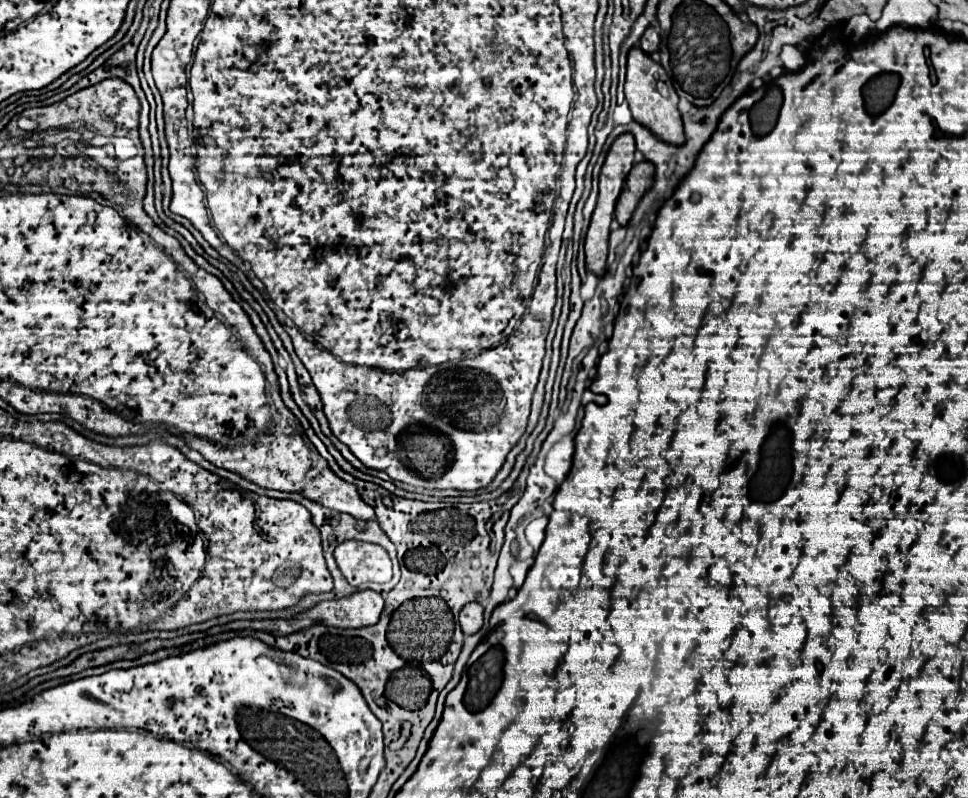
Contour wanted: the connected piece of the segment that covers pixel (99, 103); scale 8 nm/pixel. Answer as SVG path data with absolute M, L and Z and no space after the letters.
M105 79L99 85L81 89L59 103L45 107L45 131L47 129L65 129L75 121L83 121L85 127L95 127L101 135L133 139L139 153L145 153L143 143L139 139L139 111L141 111L141 103L131 85L127 85L121 79Z

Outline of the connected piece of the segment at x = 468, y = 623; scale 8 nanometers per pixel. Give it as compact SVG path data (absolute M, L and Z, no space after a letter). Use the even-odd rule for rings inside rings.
M467 603L459 613L459 625L465 635L473 635L483 625L483 607L479 603Z

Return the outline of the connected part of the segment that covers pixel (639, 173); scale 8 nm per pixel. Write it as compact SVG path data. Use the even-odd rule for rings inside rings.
M649 161L633 165L615 209L615 219L619 221L619 225L627 225L631 221L631 215L637 209L641 197L647 193L647 189L651 189L653 177L655 177L655 167Z

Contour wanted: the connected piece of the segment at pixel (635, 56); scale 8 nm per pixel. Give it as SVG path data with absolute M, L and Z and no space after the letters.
M639 47L629 51L627 57L627 81L625 81L625 97L629 103L629 109L633 113L633 119L637 123L643 123L657 139L671 143L671 145L683 145L685 133L683 133L683 121L681 113L677 109L679 97L675 93L673 81L667 77L665 69L655 63L647 53L643 53Z

